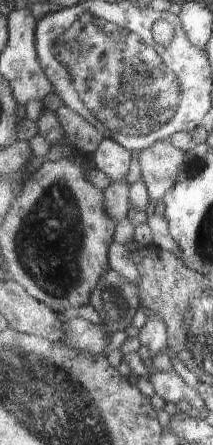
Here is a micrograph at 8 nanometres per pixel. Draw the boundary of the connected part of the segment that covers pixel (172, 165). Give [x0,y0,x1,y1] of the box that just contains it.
[139,140,185,206]

